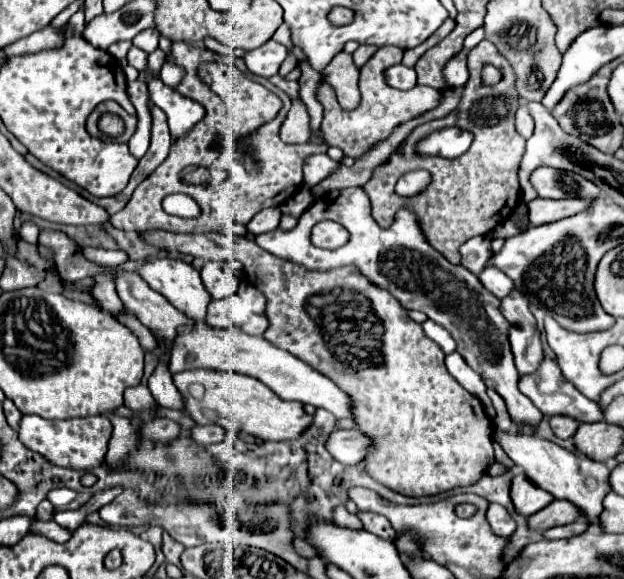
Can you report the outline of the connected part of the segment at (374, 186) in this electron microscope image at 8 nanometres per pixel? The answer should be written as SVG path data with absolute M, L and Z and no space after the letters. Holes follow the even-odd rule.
M482 40L468 54L468 74L470 78L464 84L458 108L440 120L432 120L414 128L406 138L406 144L402 144L400 150L390 154L388 162L376 166L372 178L364 184L364 190L372 202L374 218L382 228L392 226L398 210L412 210L418 216L418 224L426 236L426 242L432 244L432 248L436 248L452 264L460 264L460 244L464 244L472 236L488 234L501 222L501 215L498 215L500 210L506 205L506 200L512 194L516 196L520 190L518 168L526 144L526 140L514 130L514 112L520 104L520 98L514 88L516 74L512 72L508 60L504 60L488 40ZM484 64L494 64L502 72L504 78L496 86L482 86L480 68ZM446 126L466 128L474 134L474 142L464 156L448 160L439 156L420 158L414 154L414 142L418 142L420 136L426 136L428 132ZM412 170L428 170L432 174L432 182L414 198L398 196L394 192L398 178Z

